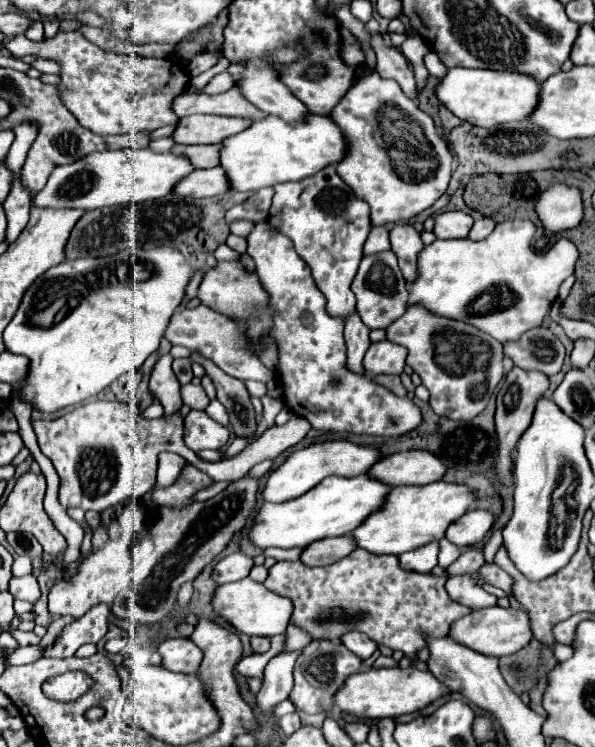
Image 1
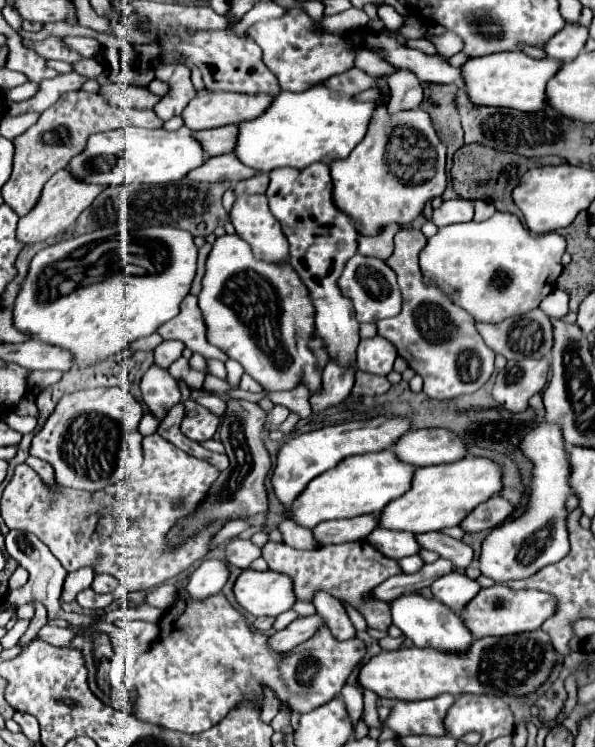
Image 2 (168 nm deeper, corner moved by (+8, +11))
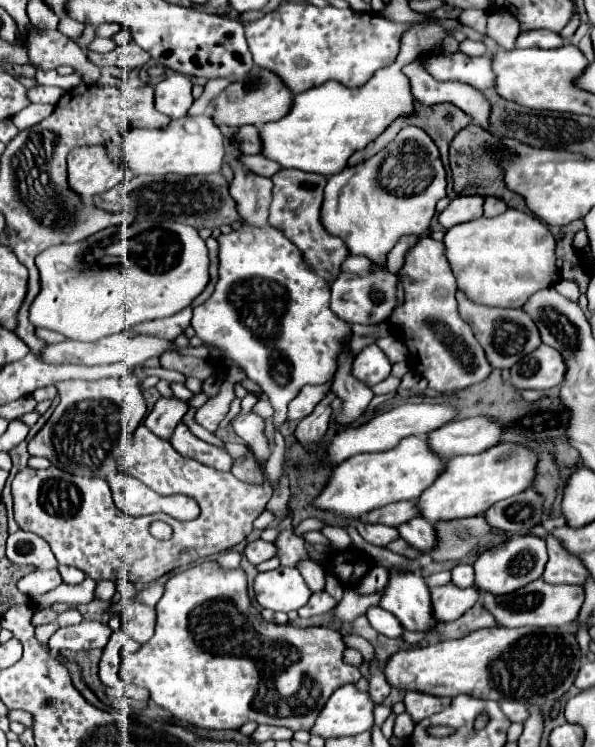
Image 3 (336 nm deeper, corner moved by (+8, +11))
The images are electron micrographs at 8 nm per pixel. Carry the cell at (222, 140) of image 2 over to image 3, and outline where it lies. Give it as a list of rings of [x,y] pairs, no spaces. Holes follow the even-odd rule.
[[[254,125],[240,127],[236,133],[236,141],[240,145],[240,151],[246,155],[262,153],[262,139],[258,137],[258,127],[254,127]]]

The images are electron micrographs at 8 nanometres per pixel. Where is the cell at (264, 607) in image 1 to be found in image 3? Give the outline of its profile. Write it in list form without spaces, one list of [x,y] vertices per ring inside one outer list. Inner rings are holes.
[[[278,567],[268,573],[258,573],[254,581],[256,601],[272,611],[298,611],[310,599],[310,587],[298,569]]]

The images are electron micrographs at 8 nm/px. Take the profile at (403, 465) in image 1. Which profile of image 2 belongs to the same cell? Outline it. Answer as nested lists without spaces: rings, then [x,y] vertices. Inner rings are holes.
[[[418,429],[402,435],[392,451],[402,463],[414,467],[454,463],[466,455],[462,441],[446,429]]]

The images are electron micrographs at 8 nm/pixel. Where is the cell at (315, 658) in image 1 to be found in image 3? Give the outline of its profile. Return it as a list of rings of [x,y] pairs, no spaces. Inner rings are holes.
[[[206,561],[204,567],[190,567],[182,573],[176,573],[168,579],[166,583],[166,591],[162,595],[162,599],[158,601],[158,625],[156,625],[156,633],[154,637],[142,645],[136,653],[128,655],[122,659],[122,665],[120,665],[120,677],[126,681],[126,683],[132,683],[132,685],[142,685],[150,691],[150,699],[164,707],[172,717],[180,719],[180,721],[188,721],[196,727],[202,727],[202,729],[240,729],[244,723],[248,721],[256,721],[256,723],[264,723],[264,725],[278,725],[278,727],[288,727],[292,731],[310,731],[314,727],[314,721],[318,717],[318,713],[322,711],[322,707],[326,705],[326,701],[330,699],[330,695],[340,687],[340,685],[346,685],[346,683],[356,683],[362,675],[356,667],[352,665],[346,665],[342,661],[342,651],[346,649],[346,645],[342,643],[342,635],[334,629],[328,629],[328,627],[302,627],[302,631],[298,631],[296,625],[292,623],[286,623],[286,625],[276,625],[276,623],[270,623],[266,619],[262,619],[260,611],[252,605],[250,597],[248,597],[248,581],[246,581],[246,573],[238,567],[238,569],[222,569],[218,563],[214,561]],[[214,599],[214,601],[210,601]],[[242,647],[248,647],[248,653],[242,653]],[[272,681],[274,681],[274,687],[272,687]]]

